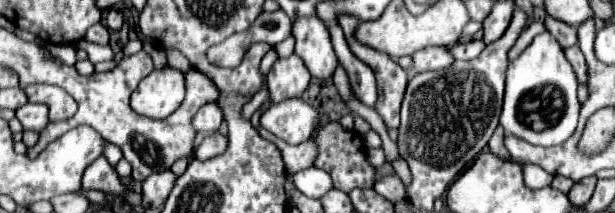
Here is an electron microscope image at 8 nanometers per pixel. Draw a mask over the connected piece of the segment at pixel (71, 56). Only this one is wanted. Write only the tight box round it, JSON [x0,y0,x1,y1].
[46,44,76,66]

